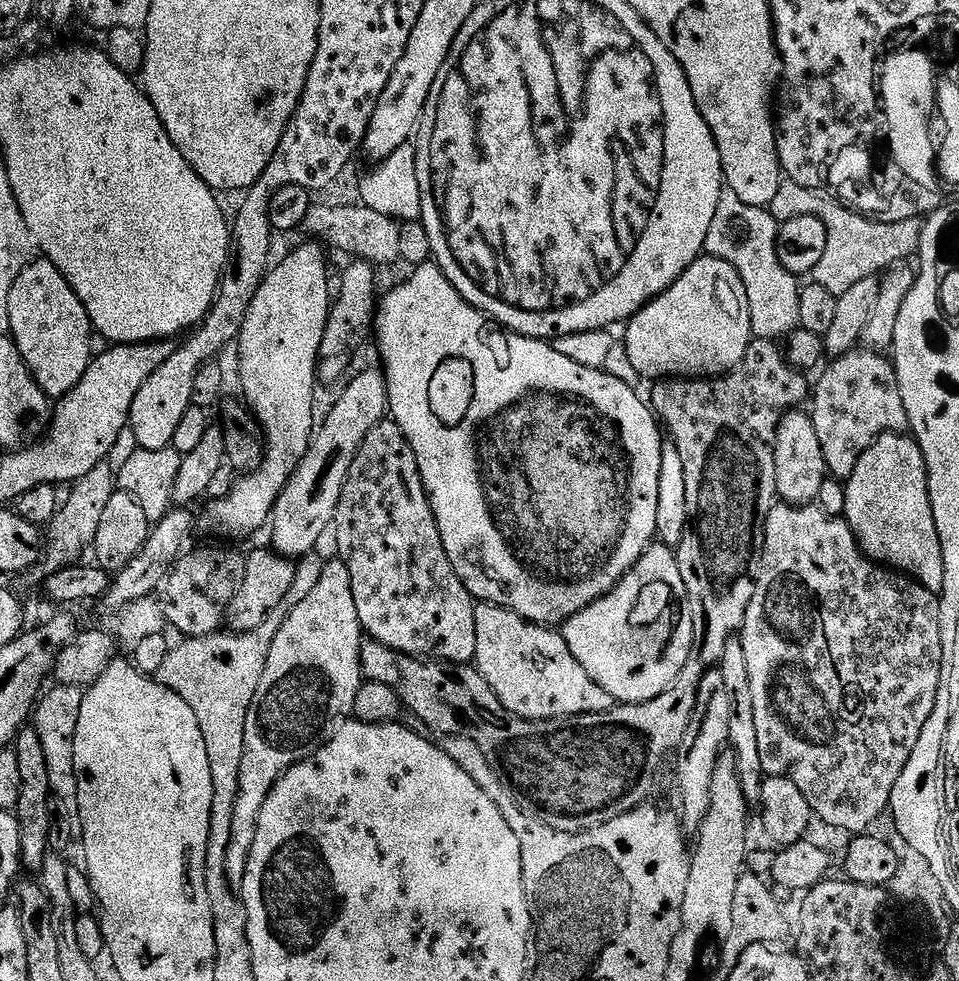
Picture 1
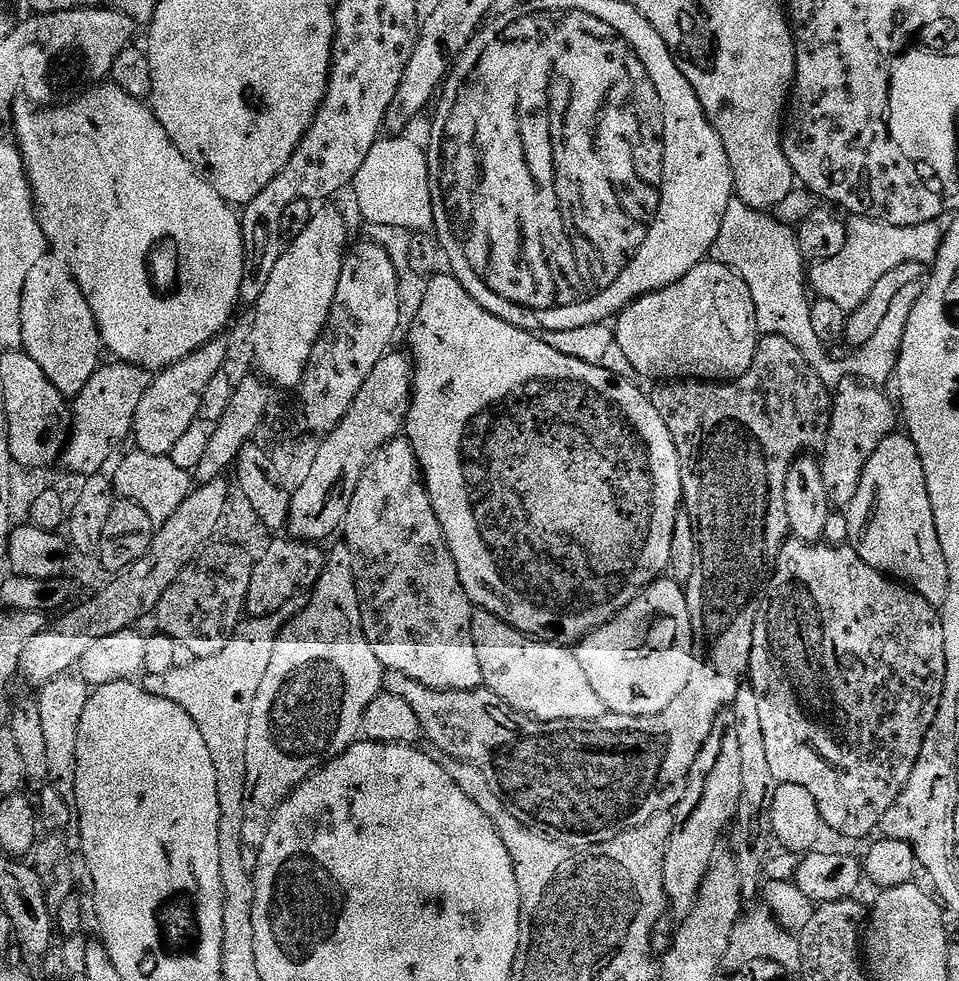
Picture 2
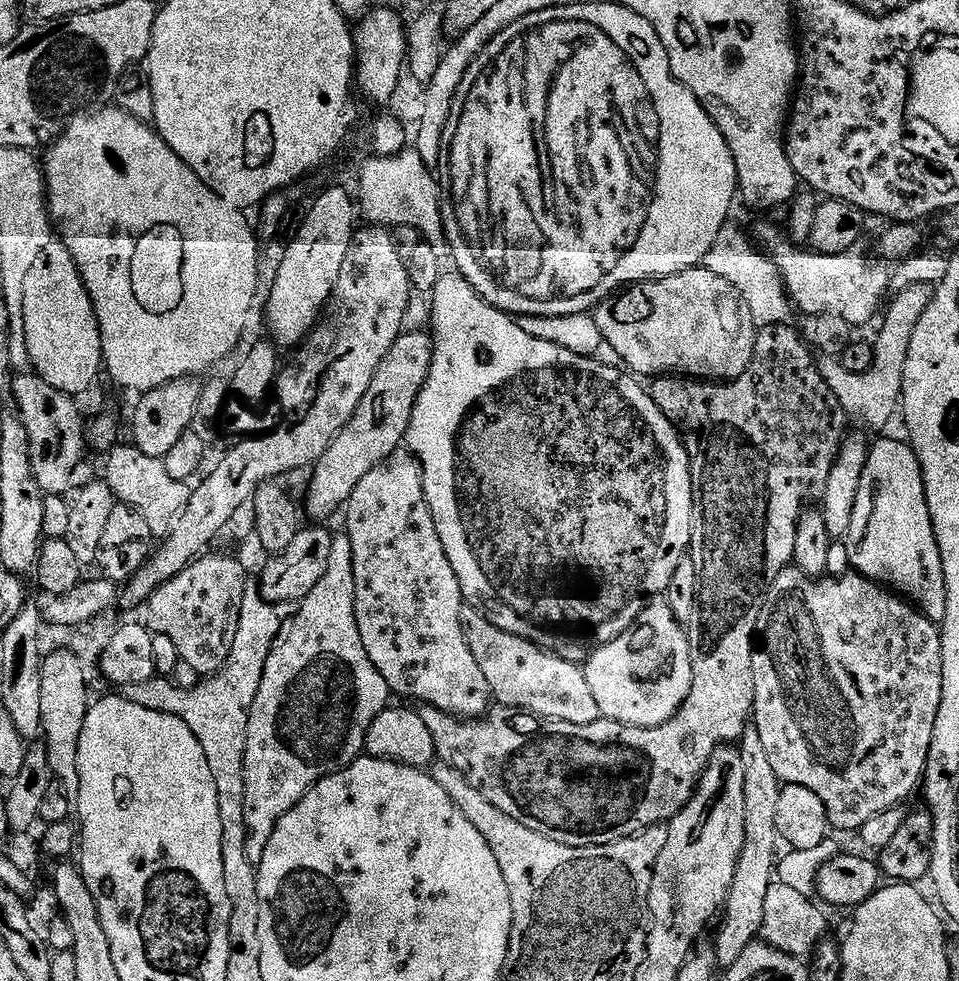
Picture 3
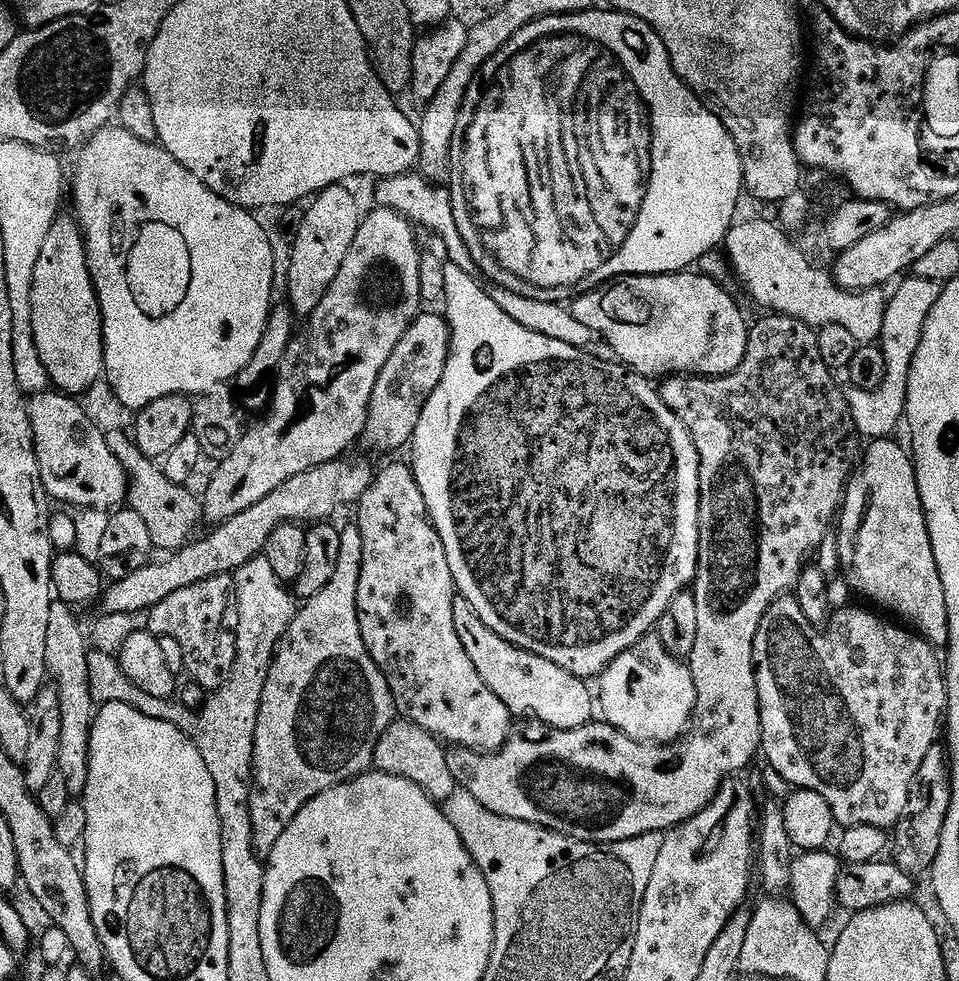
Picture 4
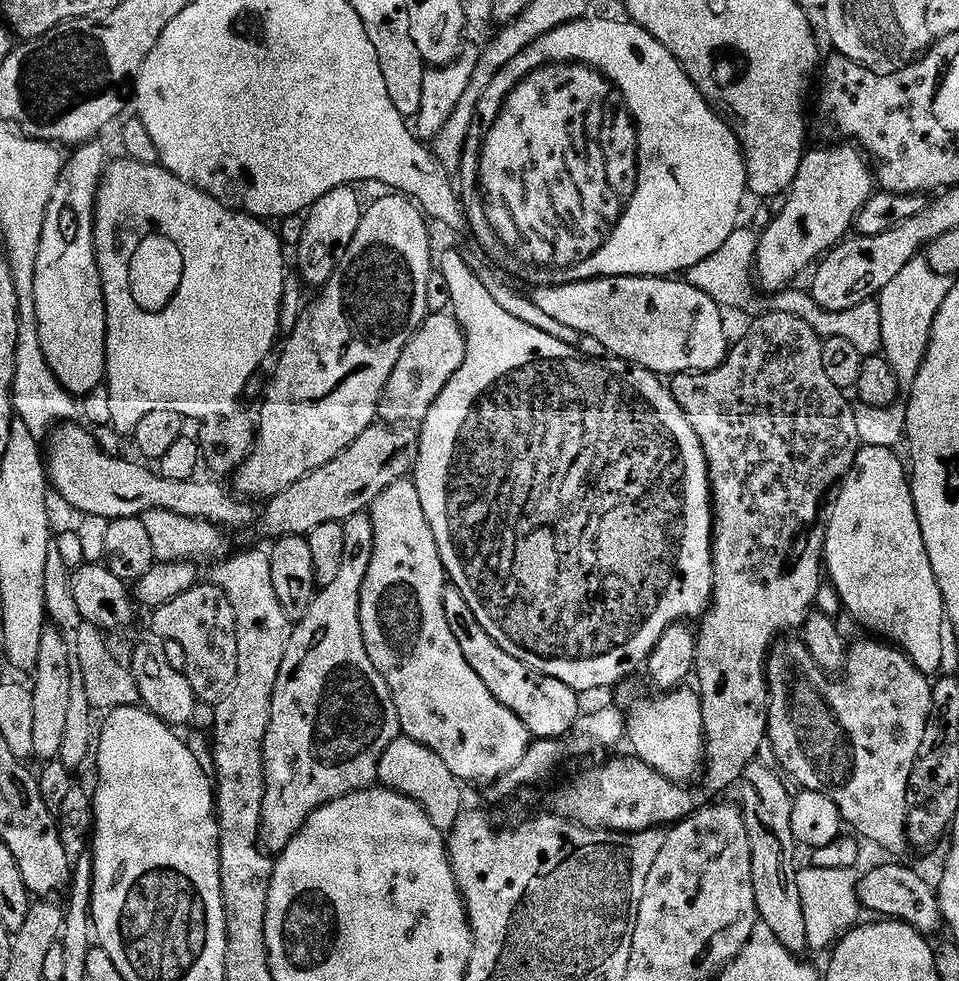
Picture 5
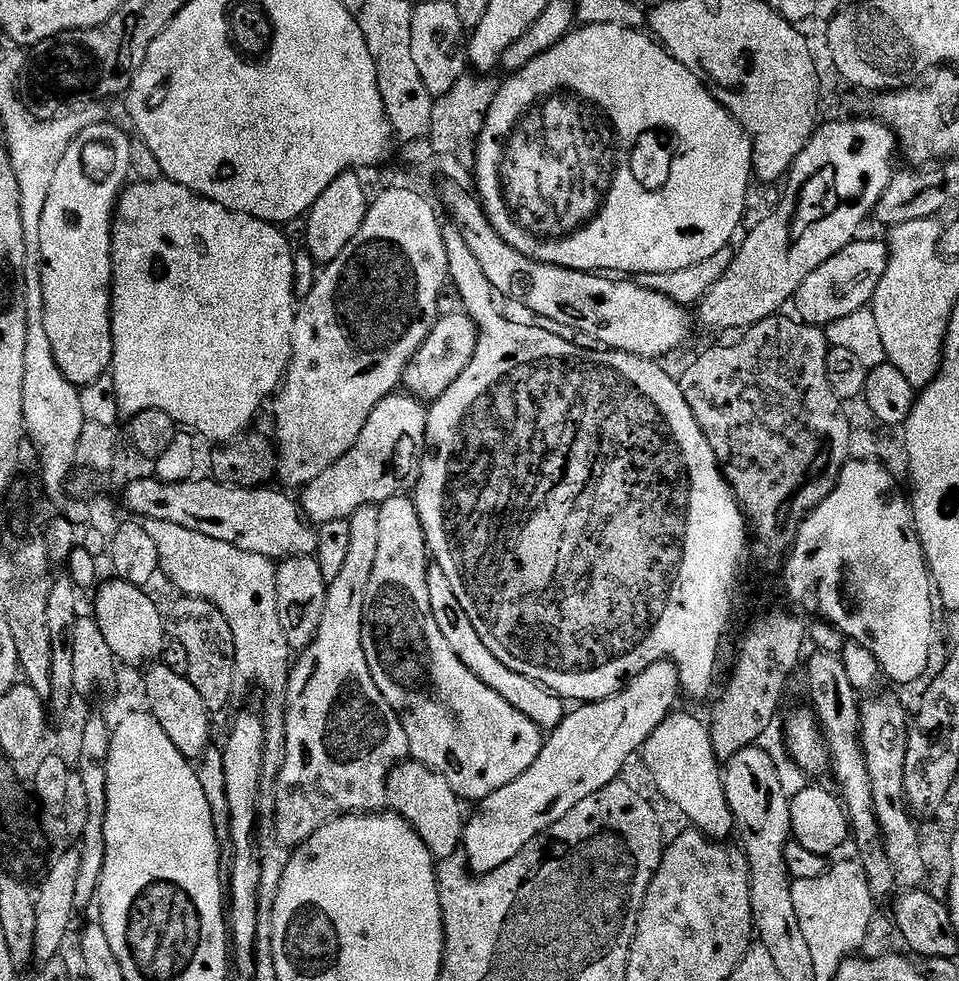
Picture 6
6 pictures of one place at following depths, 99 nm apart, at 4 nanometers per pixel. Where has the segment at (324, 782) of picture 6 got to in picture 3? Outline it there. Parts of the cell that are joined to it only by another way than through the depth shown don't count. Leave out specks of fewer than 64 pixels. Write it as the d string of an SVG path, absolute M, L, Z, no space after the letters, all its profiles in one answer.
M346 534L333 535L330 546L330 562L326 565L326 574L322 574L322 579L318 581L318 586L306 594L306 598L299 601L298 607L293 611L292 617L285 620L280 627L278 638L270 650L270 658L266 658L266 670L262 670L262 686L258 686L258 698L254 698L254 706L250 710L250 722L246 730L246 754L244 755L244 773L246 774L246 858L250 862L259 865L262 862L262 854L266 854L266 846L270 846L270 838L276 829L276 823L320 781L320 777L329 776L331 772L338 771L353 764L358 757L365 755L364 743L366 734L370 726L382 714L384 708L389 707L390 689L386 678L378 674L374 662L366 654L366 646L362 646L362 638L358 634L358 622L354 614L354 598L356 597L356 587L354 586L354 550L350 546L350 538Z

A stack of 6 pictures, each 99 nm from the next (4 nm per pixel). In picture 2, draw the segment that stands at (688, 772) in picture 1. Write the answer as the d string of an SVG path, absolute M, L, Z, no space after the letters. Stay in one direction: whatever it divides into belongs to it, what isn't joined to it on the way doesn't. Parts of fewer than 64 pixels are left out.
M725 710L720 713L720 719L712 727L712 733L706 738L702 750L696 755L694 766L688 775L688 785L679 806L674 810L674 830L670 834L668 849L664 855L662 866L662 882L667 899L672 900L681 910L691 908L692 901L696 898L696 892L700 884L706 878L708 867L718 855L716 847L720 844L720 835L733 827L736 819L736 811L740 805L742 794L742 770L738 751L738 730L732 722L731 711Z

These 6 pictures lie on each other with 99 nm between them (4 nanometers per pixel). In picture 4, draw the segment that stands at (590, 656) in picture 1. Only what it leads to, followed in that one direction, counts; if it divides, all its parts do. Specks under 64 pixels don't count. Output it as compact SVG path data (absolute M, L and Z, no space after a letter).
M659 635L643 636L630 650L618 654L614 662L599 677L598 708L604 711L603 719L622 734L643 744L671 744L679 740L692 722L692 711L696 708L696 687L691 667L681 657L671 656L662 646Z

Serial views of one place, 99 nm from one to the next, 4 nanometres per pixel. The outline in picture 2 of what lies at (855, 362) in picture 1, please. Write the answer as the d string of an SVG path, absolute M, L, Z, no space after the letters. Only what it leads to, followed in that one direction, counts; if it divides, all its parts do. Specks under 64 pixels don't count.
M845 382L831 393L832 410L828 414L828 435L824 437L822 455L819 457L822 483L826 485L829 505L836 510L847 510L858 492L864 463L878 450L887 436L898 428L898 408L879 387L867 382Z

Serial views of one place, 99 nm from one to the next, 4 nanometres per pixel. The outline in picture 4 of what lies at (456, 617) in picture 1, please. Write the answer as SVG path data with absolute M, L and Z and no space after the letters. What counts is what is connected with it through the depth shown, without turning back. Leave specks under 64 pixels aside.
M404 463L388 464L381 472L379 469L373 475L371 486L355 505L354 511L356 511L354 522L362 534L362 578L358 578L358 626L362 630L362 642L366 642L366 650L370 654L370 658L374 658L378 670L382 670L382 674L390 686L397 713L403 719L422 726L422 730L432 733L437 740L445 745L469 748L472 752L485 754L498 751L508 741L508 737L513 731L514 716L498 698L498 694L494 694L494 690L490 690L490 686L486 686L486 682L482 682L478 670L474 670L474 662L470 662L470 658L466 658L466 650L462 650L458 630L454 630L454 602L458 593L454 578L450 574L450 562L446 562L446 546L442 546L442 538L438 538L438 530L432 525L431 518L428 517L426 498L422 498L422 490L418 486L416 475L412 473L411 467Z

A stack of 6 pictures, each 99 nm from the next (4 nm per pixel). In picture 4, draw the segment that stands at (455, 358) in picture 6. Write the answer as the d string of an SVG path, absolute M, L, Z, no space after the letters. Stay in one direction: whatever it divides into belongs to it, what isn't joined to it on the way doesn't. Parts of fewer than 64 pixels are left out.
M427 312L417 316L406 334L402 334L402 342L394 346L394 354L386 358L386 366L382 366L378 382L374 382L374 394L370 394L368 421L362 437L362 444L372 452L407 449L430 394L434 394L442 382L452 345L452 331L443 315L435 316L434 313Z

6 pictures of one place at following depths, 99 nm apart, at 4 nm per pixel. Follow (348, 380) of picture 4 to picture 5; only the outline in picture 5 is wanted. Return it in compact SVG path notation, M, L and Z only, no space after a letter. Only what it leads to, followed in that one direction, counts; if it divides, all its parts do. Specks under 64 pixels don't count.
M403 194L388 195L392 196L384 196L381 200L374 201L369 208L367 205L363 209L358 230L354 234L350 246L345 250L344 256L338 262L334 274L328 279L328 283L319 289L320 297L313 304L311 301L305 307L304 312L298 318L298 326L294 326L294 330L287 333L285 340L288 341L284 344L284 353L281 354L280 361L276 364L276 373L272 376L272 385L269 386L268 393L264 396L264 405L260 408L260 416L258 415L256 444L252 448L252 453L244 459L243 464L234 473L234 481L236 480L234 492L237 497L264 502L273 496L277 496L282 490L294 486L294 482L306 478L306 474L310 474L314 470L326 466L326 462L338 458L338 454L342 454L342 450L346 450L346 446L354 443L371 424L377 423L380 399L384 393L386 382L390 378L394 366L398 366L398 358L402 358L402 350L406 350L410 338L424 325L424 320L430 314L428 287L432 284L432 276L434 280L434 252L432 256L432 240L428 237L429 221L426 219L419 203L413 202Z

